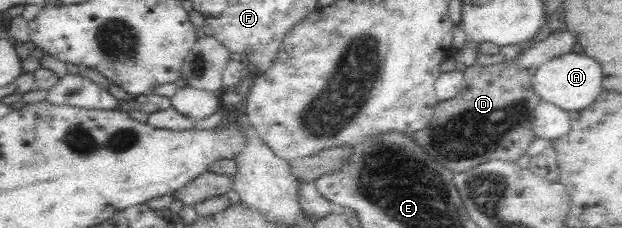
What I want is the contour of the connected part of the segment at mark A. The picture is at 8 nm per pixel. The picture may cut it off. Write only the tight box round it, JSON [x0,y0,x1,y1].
[532,52,602,112]

